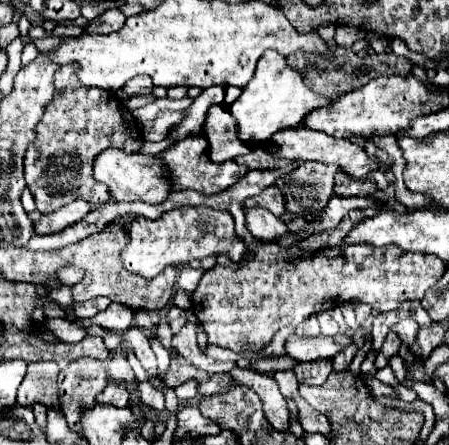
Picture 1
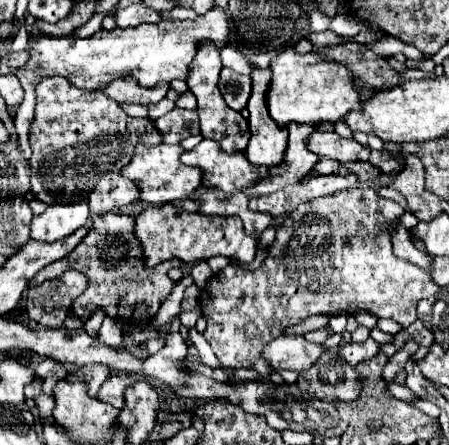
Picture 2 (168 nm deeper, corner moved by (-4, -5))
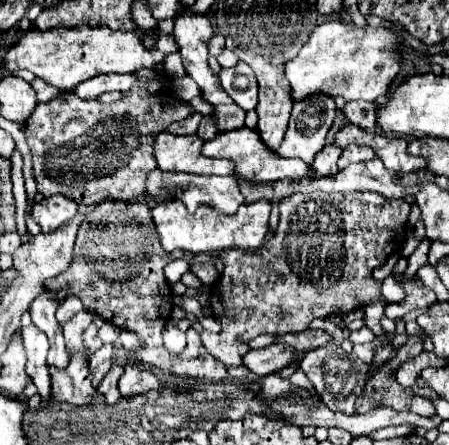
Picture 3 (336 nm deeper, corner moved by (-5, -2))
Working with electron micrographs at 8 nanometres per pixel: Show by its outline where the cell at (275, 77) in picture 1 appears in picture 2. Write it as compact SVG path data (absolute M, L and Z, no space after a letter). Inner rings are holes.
M293 48L283 50L271 62L271 82L267 88L267 110L269 116L277 122L277 126L287 126L291 122L303 126L335 126L337 120L349 110L359 110L361 100L357 94L357 86L351 82L351 74L347 68L321 60L317 54L297 54Z

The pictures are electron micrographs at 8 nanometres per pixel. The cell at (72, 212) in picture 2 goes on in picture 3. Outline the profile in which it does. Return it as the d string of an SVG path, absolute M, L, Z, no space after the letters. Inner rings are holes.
M62 195L46 197L38 201L32 209L32 217L40 223L42 233L52 233L62 223L72 219L78 213L78 203L72 199L66 199Z

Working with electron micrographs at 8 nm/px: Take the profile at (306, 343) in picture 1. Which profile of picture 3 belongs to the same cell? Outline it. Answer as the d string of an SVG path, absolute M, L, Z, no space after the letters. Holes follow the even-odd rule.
M274 343L268 347L260 347L260 349L250 349L244 359L242 365L256 377L266 377L272 373L278 373L280 369L288 367L292 361L298 361L298 353L290 347L284 347L284 343Z

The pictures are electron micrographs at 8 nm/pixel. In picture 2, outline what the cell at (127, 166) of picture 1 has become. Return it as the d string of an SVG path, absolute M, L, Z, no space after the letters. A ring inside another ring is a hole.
M139 144L135 148L135 154L131 158L131 162L119 172L123 178L129 178L135 182L135 186L139 188L139 202L151 204L151 206L163 206L163 204L175 204L187 196L191 196L199 186L201 186L201 170L199 168L191 168L179 162L179 156L185 150L175 144L175 146L167 146L167 144L159 144L155 148L147 148L143 144Z

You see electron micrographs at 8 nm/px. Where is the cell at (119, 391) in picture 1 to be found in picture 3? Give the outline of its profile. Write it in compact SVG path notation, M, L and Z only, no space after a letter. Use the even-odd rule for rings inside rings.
M113 364L112 369L108 371L108 375L102 379L102 383L98 385L98 391L104 395L104 403L106 405L114 405L116 401L118 401L118 397L120 397L120 391L118 391L118 379L120 379L120 375L122 375L122 371L124 371L124 367L120 367L120 365Z

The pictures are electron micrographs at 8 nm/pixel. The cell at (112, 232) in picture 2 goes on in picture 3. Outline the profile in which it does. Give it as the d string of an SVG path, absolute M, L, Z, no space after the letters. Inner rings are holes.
M102 201L92 215L86 215L82 225L102 225L98 227L80 227L76 245L74 245L74 259L70 267L60 275L48 280L45 288L51 291L58 291L68 288L72 295L79 295L80 301L84 303L84 309L90 313L104 313L106 319L120 327L134 331L142 343L140 349L134 351L134 357L140 363L152 365L164 373L178 375L178 377L190 377L190 379L202 379L202 381L214 381L220 383L228 377L226 367L216 361L208 351L204 351L204 345L200 341L200 335L190 327L190 337L188 337L188 347L180 355L168 353L168 349L162 343L162 331L170 319L170 313L174 309L170 285L164 277L164 265L174 259L172 253L166 253L160 247L160 239L156 235L156 227L152 223L152 213L150 207L144 203L126 203L126 201Z

